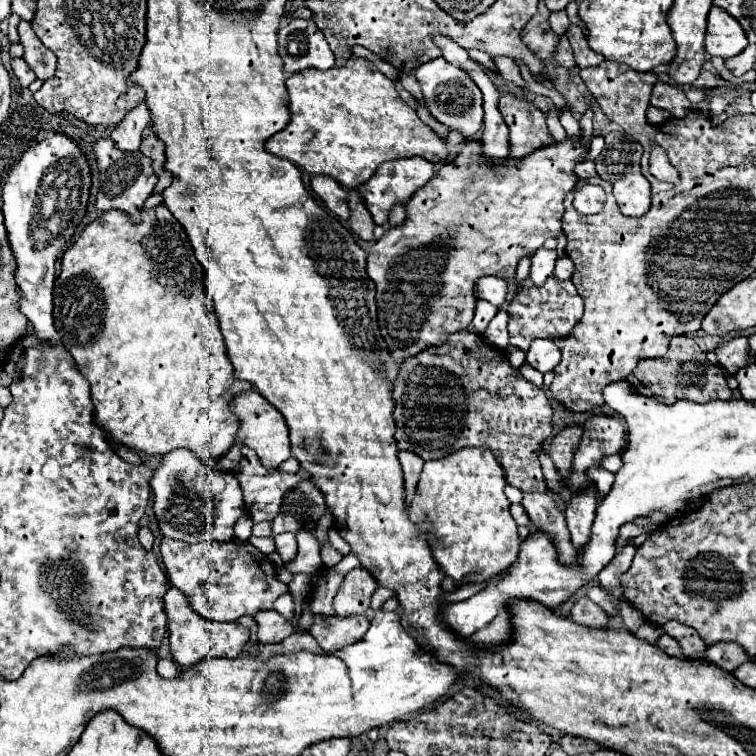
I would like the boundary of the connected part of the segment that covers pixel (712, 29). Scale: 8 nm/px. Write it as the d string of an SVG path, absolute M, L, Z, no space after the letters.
M712 7L708 13L708 31L704 45L708 55L728 59L746 49L748 37L742 25L734 17L730 17L730 13L720 7Z

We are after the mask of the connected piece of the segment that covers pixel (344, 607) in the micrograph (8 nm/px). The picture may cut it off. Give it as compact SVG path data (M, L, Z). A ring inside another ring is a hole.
M360 565L352 569L344 577L338 595L334 597L334 609L338 617L366 613L370 609L370 597L374 589L376 589L376 581L370 577L370 573L362 571Z

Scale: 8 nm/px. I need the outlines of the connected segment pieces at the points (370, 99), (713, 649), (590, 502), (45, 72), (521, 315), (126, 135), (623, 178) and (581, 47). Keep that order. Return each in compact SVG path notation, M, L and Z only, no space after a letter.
M350 57L344 67L330 67L326 71L298 71L286 79L286 87L290 95L290 123L266 141L266 151L300 165L312 175L328 175L340 185L356 189L358 185L366 183L384 161L420 155L436 163L448 157L442 137L438 137L426 123L418 119L416 111L398 97L392 81L368 59Z
M720 641L720 643L714 643L714 645L706 647L704 659L716 663L718 667L726 669L728 673L734 673L744 661L748 661L748 655L746 655L744 647L740 647L738 643Z
M588 489L586 493L580 493L580 495L572 495L564 515L568 521L570 535L572 535L572 545L578 551L582 551L584 545L590 541L592 521L596 515L596 493L594 493L594 489Z
M20 21L18 33L20 33L20 43L24 45L26 63L30 63L32 71L40 81L46 81L50 75L54 75L58 57L54 55L54 51L46 49L46 45L38 37L34 37L34 29L28 21Z
M548 277L546 285L536 287L530 279L524 281L524 291L520 295L514 295L514 299L508 305L510 313L510 345L520 347L522 351L528 351L530 341L535 338L558 339L568 337L570 331L578 325L584 313L584 301L580 293L576 291L572 281L560 281L556 277Z
M140 101L136 107L132 107L124 119L114 127L110 137L122 151L136 151L140 147L142 131L152 123L150 111L144 101Z
M610 131L604 137L604 151L596 161L596 171L602 179L610 181L614 187L614 197L620 205L620 211L628 217L642 217L648 213L652 205L652 193L650 193L650 183L640 171L640 157L642 157L642 145L626 135L624 131Z
M570 25L570 29L566 31L568 39L570 39L570 45L574 49L574 59L578 63L580 69L584 67L592 67L592 65L598 65L600 61L604 61L604 57L598 57L598 53L594 53L588 43L586 43L586 37L582 37L582 31L580 27L576 25Z

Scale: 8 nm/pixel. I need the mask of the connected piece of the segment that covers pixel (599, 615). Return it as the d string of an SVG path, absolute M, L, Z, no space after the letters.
M580 597L574 603L574 607L570 611L570 619L574 619L580 625L586 625L586 627L606 627L606 623L608 623L608 615L604 613L604 609L598 607L588 597Z

